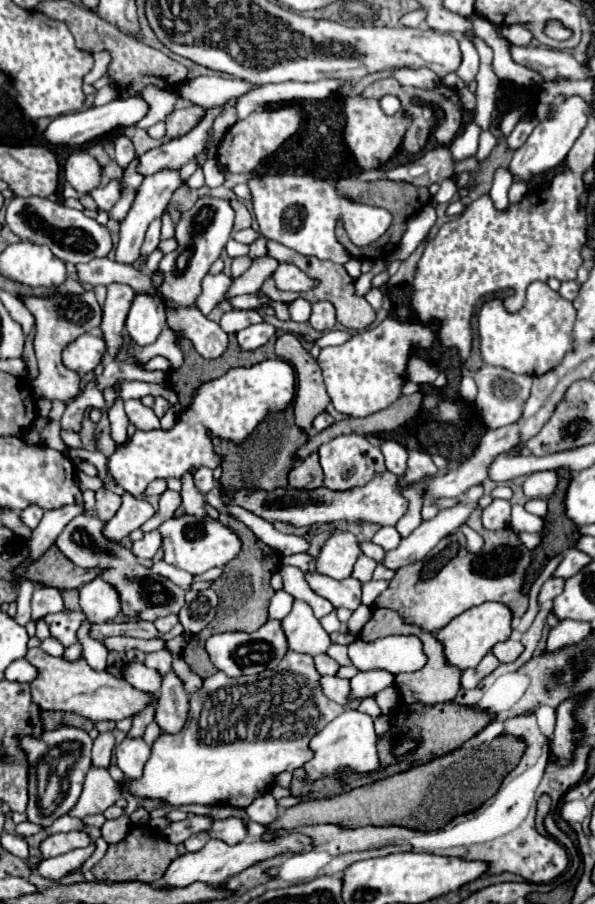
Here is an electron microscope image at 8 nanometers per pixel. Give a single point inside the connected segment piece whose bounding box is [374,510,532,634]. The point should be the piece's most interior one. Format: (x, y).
(464, 581)

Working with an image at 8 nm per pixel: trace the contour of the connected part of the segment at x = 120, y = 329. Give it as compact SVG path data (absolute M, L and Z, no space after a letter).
M110 284L104 302L104 320L100 324L102 338L108 346L108 356L114 360L124 348L126 316L134 298L134 290L128 284Z

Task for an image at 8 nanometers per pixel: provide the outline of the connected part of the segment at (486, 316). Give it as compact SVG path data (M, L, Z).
M532 282L526 292L526 304L518 312L508 312L500 298L488 300L478 312L480 352L484 364L502 366L516 374L540 376L556 368L564 350L572 347L572 324L576 310L572 302L550 290L546 282Z

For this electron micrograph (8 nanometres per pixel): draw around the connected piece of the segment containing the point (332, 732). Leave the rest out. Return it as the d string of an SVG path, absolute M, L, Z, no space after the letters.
M346 710L332 720L332 724L310 740L310 748L314 748L314 758L304 764L304 770L312 780L322 776L338 776L338 768L350 768L354 772L372 772L378 768L374 720L360 710Z

